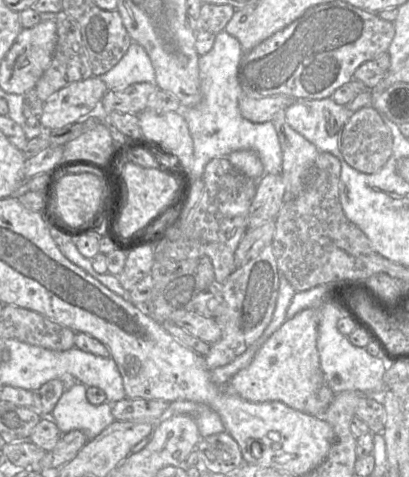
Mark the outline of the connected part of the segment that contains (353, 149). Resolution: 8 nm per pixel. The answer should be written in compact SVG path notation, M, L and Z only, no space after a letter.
M372 106L364 107L350 117L342 130L339 149L345 162L355 170L373 174L387 163L392 155L393 136L383 117Z

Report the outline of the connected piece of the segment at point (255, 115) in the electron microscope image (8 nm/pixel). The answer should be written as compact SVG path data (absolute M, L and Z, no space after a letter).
M242 96L238 107L240 114L252 123L271 122L276 113L285 111L294 104L297 99L290 96L269 96L263 98L252 98Z

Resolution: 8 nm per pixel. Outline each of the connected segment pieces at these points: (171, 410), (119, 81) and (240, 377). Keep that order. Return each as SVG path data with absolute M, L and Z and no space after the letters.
M186 400L169 403L167 416L177 414L187 414L193 417L202 438L225 431L220 416L203 404Z
M132 42L122 59L99 77L108 90L123 90L136 83L155 83L155 71L145 49Z
M308 308L286 320L257 351L251 363L235 374L225 390L251 402L279 401L321 417L336 393L325 383L317 349L319 308Z

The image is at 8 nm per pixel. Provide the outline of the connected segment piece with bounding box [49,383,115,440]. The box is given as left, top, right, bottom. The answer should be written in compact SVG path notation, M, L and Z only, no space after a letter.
M81 383L65 390L49 417L63 434L80 430L92 440L115 419L110 403L92 405L86 391L87 387Z

